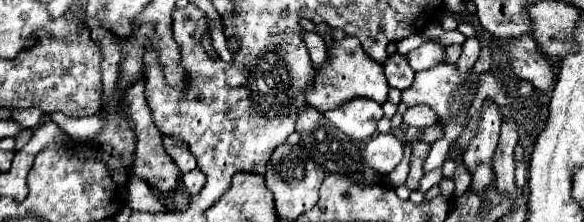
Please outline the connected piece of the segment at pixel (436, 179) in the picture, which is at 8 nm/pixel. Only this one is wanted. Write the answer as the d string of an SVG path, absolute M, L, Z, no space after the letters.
M433 169L433 171L427 171L427 173L423 173L423 177L421 177L421 181L419 181L419 191L421 193L427 193L433 185L437 185L437 183L441 183L441 179L443 179L443 173L441 173L441 169Z

